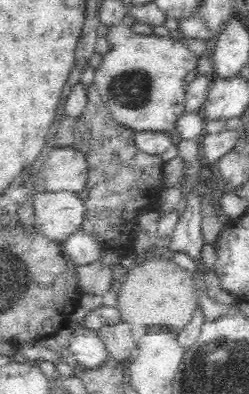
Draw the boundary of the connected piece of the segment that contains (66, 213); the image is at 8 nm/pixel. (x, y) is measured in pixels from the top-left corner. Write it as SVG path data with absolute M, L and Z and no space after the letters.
M40 191L33 197L36 229L48 239L64 242L81 229L85 219L85 201L72 191Z

